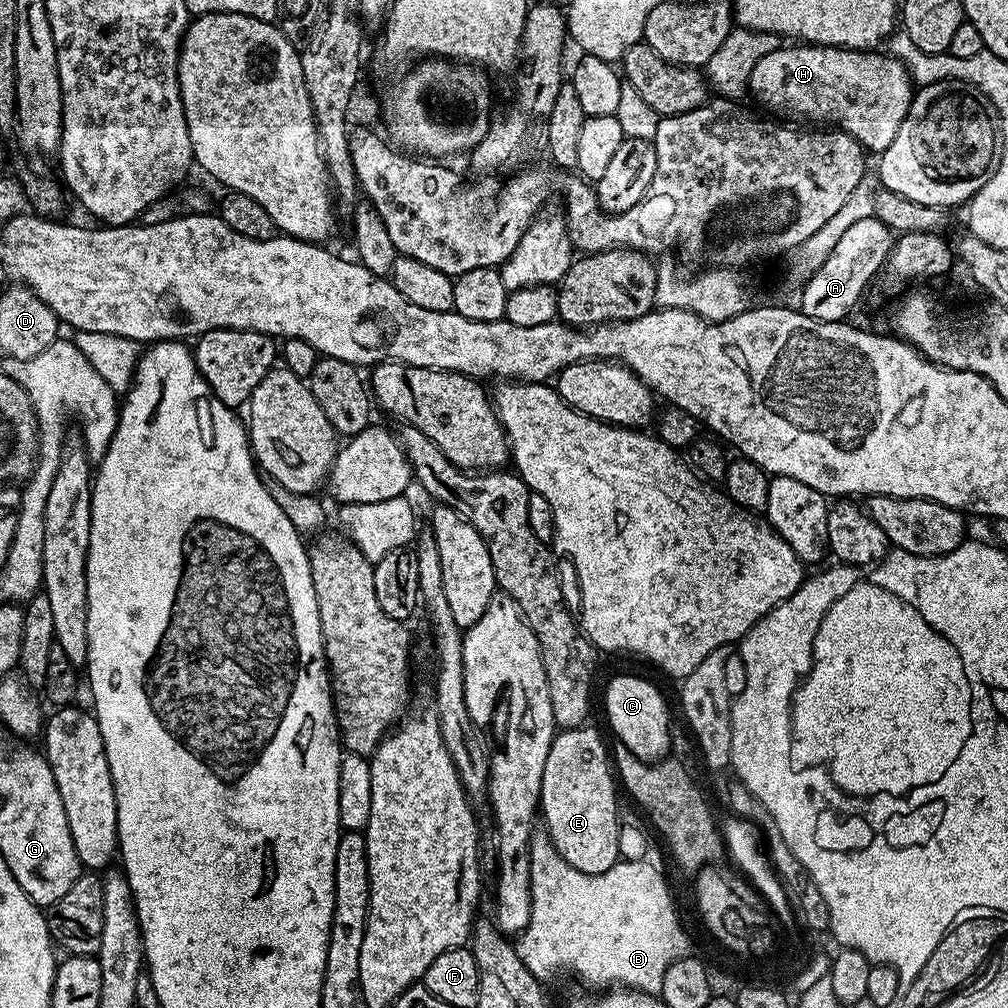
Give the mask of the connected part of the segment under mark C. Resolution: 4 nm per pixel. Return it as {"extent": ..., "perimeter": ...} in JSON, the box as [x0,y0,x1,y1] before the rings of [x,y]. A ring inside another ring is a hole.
{"extent":[604,676,672,762],"perimeter":[[[640,676],[614,677],[604,688],[604,712],[608,715],[613,737],[624,743],[638,759],[653,762],[669,755],[672,742],[668,704],[650,681]]]}

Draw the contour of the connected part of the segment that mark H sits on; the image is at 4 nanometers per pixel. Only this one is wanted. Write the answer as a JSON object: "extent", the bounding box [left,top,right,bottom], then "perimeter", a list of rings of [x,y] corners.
{"extent":[751,43,914,153],"perimeter":[[[809,43],[796,47],[800,48],[779,46],[766,54],[754,66],[751,91],[760,92],[761,102],[769,104],[776,112],[793,112],[804,120],[813,120],[816,126],[835,126],[851,134],[869,153],[885,152],[890,142],[894,142],[894,134],[898,134],[898,126],[902,126],[912,105],[914,85],[906,65],[880,50],[826,48]]]}

